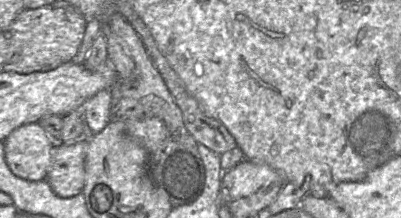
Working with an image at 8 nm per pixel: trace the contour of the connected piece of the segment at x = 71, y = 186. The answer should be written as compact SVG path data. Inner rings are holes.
M86 139L67 144L54 143L46 181L61 198L78 195L85 183Z

